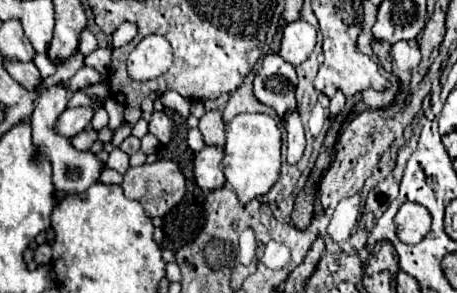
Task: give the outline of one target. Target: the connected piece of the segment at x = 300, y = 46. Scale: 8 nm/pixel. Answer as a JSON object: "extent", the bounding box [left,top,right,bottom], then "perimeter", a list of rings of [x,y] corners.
{"extent":[279,20,317,66],"perimeter":[[[305,20],[291,22],[283,30],[279,56],[289,64],[299,66],[301,62],[305,62],[311,56],[315,42],[317,42],[317,30],[309,22],[305,22]]]}

